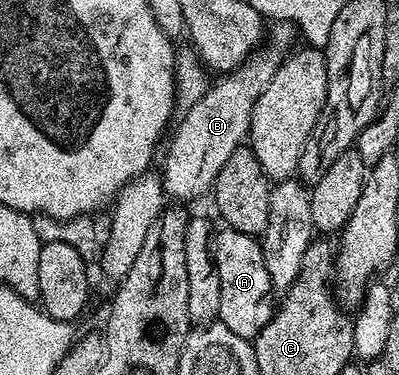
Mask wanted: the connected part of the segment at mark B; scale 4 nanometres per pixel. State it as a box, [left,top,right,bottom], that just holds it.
[163,23,298,201]

